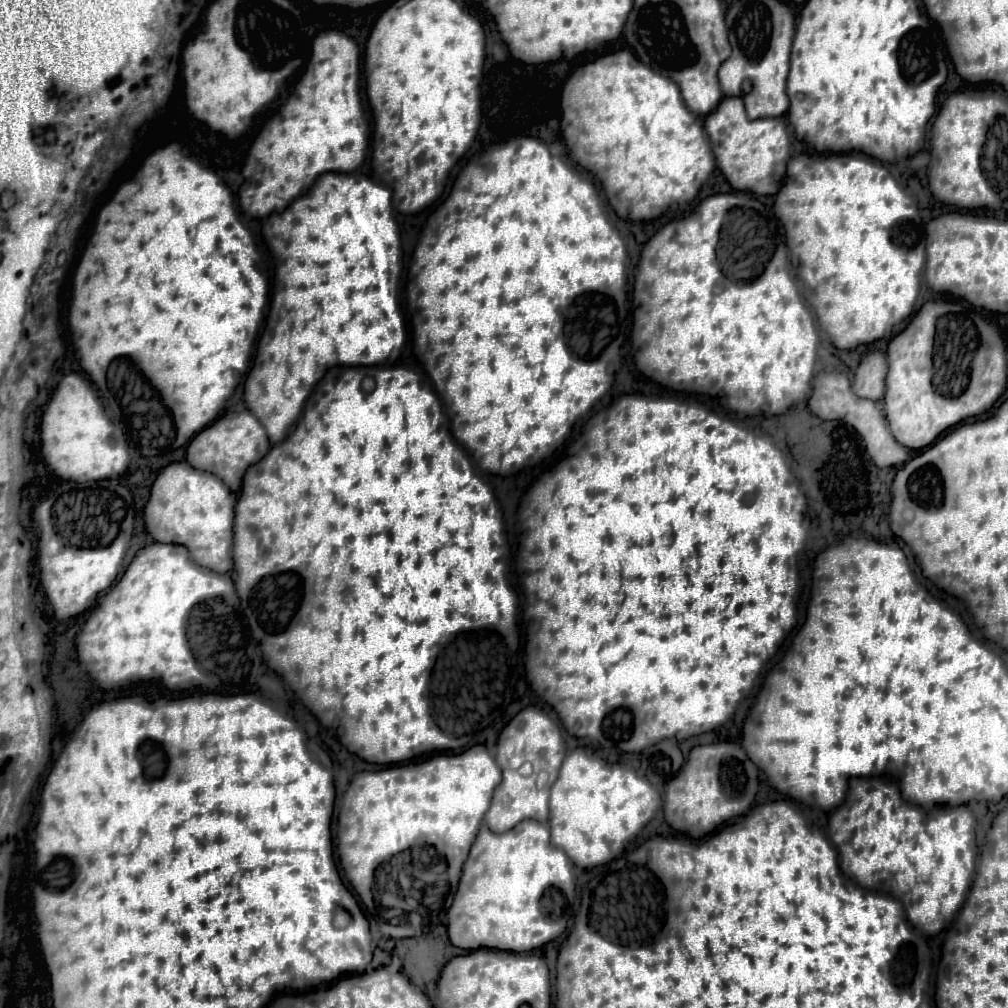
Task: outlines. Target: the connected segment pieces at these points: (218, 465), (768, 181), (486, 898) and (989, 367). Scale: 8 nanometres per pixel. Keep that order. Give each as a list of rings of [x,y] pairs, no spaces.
[[[227,411],[223,417],[219,417],[209,427],[201,429],[191,439],[185,457],[191,467],[197,467],[201,471],[209,471],[209,473],[217,475],[221,481],[225,481],[225,485],[231,491],[237,491],[245,469],[249,465],[257,463],[259,459],[263,459],[269,449],[271,449],[271,443],[267,439],[267,433],[251,411],[241,411],[241,413]]]
[[[723,97],[715,111],[705,117],[705,131],[709,135],[717,165],[733,189],[753,191],[759,195],[773,195],[779,191],[789,161],[789,137],[783,117],[749,121],[741,97]]]
[[[525,819],[505,833],[493,833],[489,831],[489,827],[481,827],[469,851],[469,857],[463,865],[459,889],[447,913],[449,939],[455,947],[465,951],[479,947],[515,953],[531,951],[553,941],[567,929],[567,923],[573,915],[573,899],[575,899],[575,879],[571,873],[571,863],[559,847],[553,847],[549,843],[547,823]]]
[[[927,301],[887,345],[887,379],[885,379],[885,415],[891,421],[895,439],[909,449],[931,445],[945,429],[959,421],[981,415],[999,399],[1007,383],[1007,351],[997,327],[987,325],[979,311],[965,301]]]

